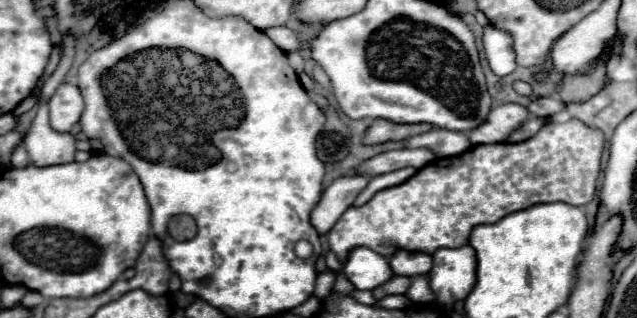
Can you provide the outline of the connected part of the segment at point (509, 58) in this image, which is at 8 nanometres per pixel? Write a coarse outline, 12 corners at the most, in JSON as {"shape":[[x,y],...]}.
{"shape":[[487,25],[489,67],[505,77],[517,69],[513,37]]}

